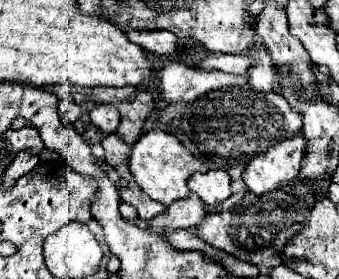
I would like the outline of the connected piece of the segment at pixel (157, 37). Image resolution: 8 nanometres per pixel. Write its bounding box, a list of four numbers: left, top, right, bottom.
[127,30,179,56]

